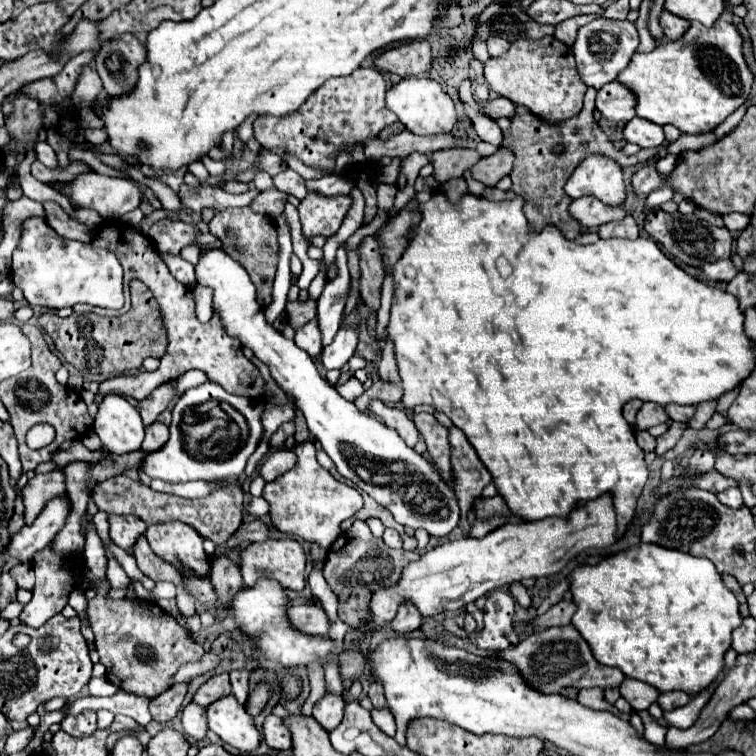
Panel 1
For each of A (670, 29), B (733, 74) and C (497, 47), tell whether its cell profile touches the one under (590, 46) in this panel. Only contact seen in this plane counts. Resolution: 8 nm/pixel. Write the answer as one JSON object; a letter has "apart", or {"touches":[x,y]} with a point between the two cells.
{"A":"apart","B":{"touches":[626,67]},"C":"apart"}

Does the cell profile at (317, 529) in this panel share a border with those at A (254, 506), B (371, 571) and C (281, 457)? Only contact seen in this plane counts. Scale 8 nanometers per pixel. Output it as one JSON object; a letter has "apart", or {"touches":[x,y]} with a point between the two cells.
{"A":{"touches":[268,503]},"B":{"touches":[334,541]},"C":{"touches":[287,469]}}

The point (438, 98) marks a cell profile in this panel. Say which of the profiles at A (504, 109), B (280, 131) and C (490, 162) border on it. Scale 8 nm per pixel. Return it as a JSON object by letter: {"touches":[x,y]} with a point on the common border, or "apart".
{"A":"apart","B":{"touches":[388,107]},"C":"apart"}

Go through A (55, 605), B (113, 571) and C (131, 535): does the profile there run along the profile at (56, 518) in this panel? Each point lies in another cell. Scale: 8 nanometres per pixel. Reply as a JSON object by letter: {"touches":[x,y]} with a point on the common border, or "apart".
{"A":{"touches":[38,552]},"B":"apart","C":"apart"}

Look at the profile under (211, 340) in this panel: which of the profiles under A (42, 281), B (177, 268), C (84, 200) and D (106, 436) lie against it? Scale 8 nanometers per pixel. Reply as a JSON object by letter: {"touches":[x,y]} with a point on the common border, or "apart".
{"A":{"touches":[122,282]},"B":{"touches":[171,273]},"C":{"touches":[111,221]},"D":{"touches":[114,393]}}

